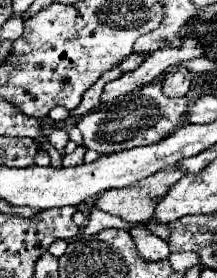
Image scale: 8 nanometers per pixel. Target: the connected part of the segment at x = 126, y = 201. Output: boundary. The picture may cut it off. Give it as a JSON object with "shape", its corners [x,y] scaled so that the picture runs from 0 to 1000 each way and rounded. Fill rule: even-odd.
{"shape":[[[816,590],[751,604],[714,619],[687,640],[659,640],[650,655],[594,662],[576,676],[539,676],[512,691],[475,691],[447,712],[447,748],[475,763],[502,763],[521,777],[548,777],[585,799],[677,799],[705,777],[714,727],[760,705],[779,669],[797,669],[834,633],[843,604]]]}

